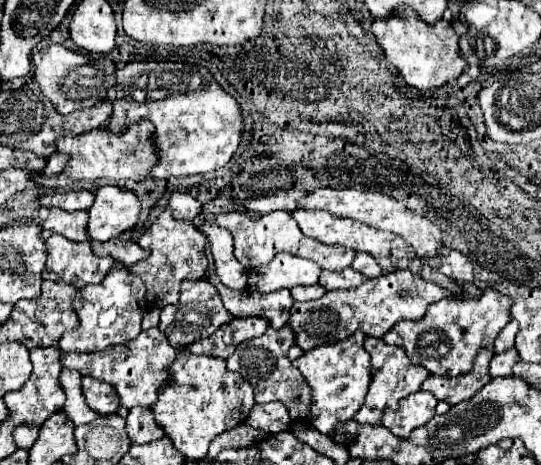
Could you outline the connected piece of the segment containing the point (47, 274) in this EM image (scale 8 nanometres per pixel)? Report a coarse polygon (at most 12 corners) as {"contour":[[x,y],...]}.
{"contour":[[46,240],[44,280],[100,284],[114,266],[90,240]]}

